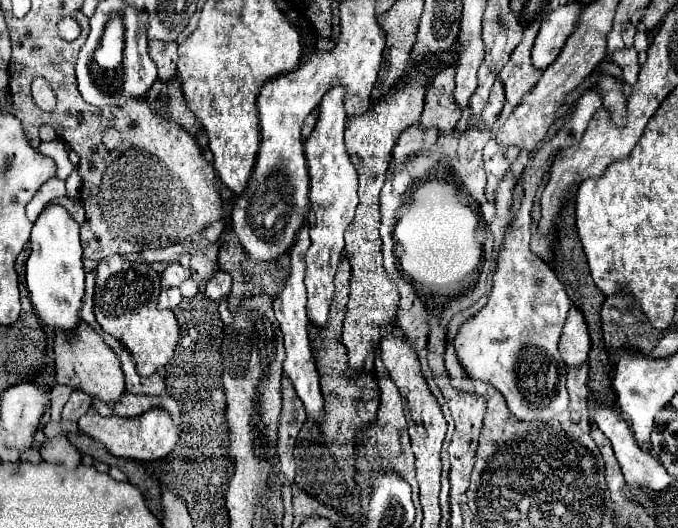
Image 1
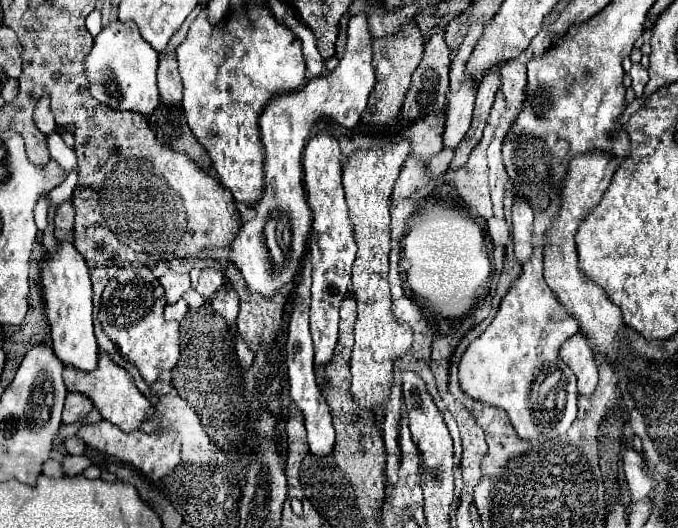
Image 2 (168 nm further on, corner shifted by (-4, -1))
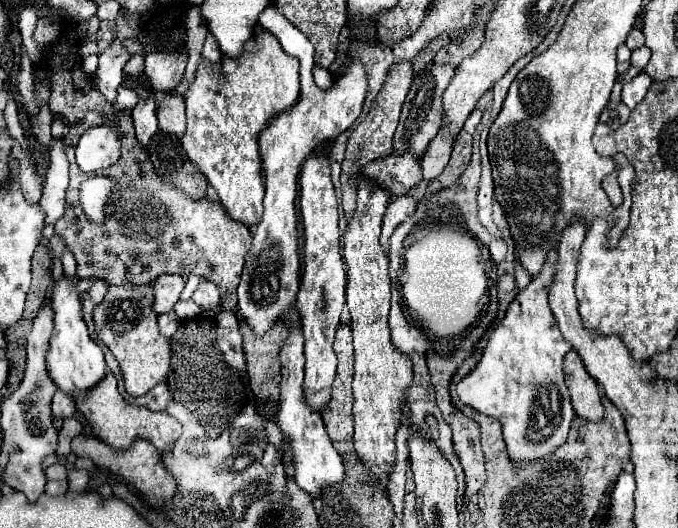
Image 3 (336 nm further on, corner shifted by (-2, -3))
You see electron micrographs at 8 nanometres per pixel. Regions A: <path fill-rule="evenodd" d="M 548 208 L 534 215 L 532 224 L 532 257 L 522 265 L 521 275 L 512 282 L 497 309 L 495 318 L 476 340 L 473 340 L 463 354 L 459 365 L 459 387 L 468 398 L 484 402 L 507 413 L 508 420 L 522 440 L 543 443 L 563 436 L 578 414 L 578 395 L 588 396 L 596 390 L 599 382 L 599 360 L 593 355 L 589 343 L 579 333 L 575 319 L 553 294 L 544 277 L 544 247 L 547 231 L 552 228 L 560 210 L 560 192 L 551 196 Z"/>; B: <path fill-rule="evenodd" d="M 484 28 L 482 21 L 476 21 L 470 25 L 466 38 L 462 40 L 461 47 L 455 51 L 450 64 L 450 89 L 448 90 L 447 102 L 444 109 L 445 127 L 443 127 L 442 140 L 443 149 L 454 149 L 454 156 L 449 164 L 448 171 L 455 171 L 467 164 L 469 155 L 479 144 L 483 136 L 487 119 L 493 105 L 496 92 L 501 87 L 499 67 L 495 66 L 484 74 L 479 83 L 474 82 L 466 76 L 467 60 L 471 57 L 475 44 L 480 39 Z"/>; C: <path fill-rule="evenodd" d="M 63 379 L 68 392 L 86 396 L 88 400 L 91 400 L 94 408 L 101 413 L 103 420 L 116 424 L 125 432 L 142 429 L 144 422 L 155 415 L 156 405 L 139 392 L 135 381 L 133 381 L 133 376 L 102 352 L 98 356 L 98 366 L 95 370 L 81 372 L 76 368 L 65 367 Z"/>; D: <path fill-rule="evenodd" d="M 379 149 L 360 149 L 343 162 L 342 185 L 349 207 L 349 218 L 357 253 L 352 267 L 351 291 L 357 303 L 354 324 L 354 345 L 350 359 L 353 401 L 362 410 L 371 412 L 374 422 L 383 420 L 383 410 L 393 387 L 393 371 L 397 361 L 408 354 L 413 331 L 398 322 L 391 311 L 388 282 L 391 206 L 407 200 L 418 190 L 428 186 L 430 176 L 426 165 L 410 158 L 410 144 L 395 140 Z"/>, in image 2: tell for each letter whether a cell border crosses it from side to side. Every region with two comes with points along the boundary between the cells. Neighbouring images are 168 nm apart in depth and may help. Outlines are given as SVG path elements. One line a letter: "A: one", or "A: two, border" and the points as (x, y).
A: two, border (578, 332), (569, 337), (558, 350), (560, 359), (574, 374), (578, 394)
B: two, border (478, 83), (475, 88), (475, 99), (468, 130), (453, 148)
C: one
D: two, border (408, 156), (402, 164), (398, 177), (393, 184), (390, 197), (392, 204)

